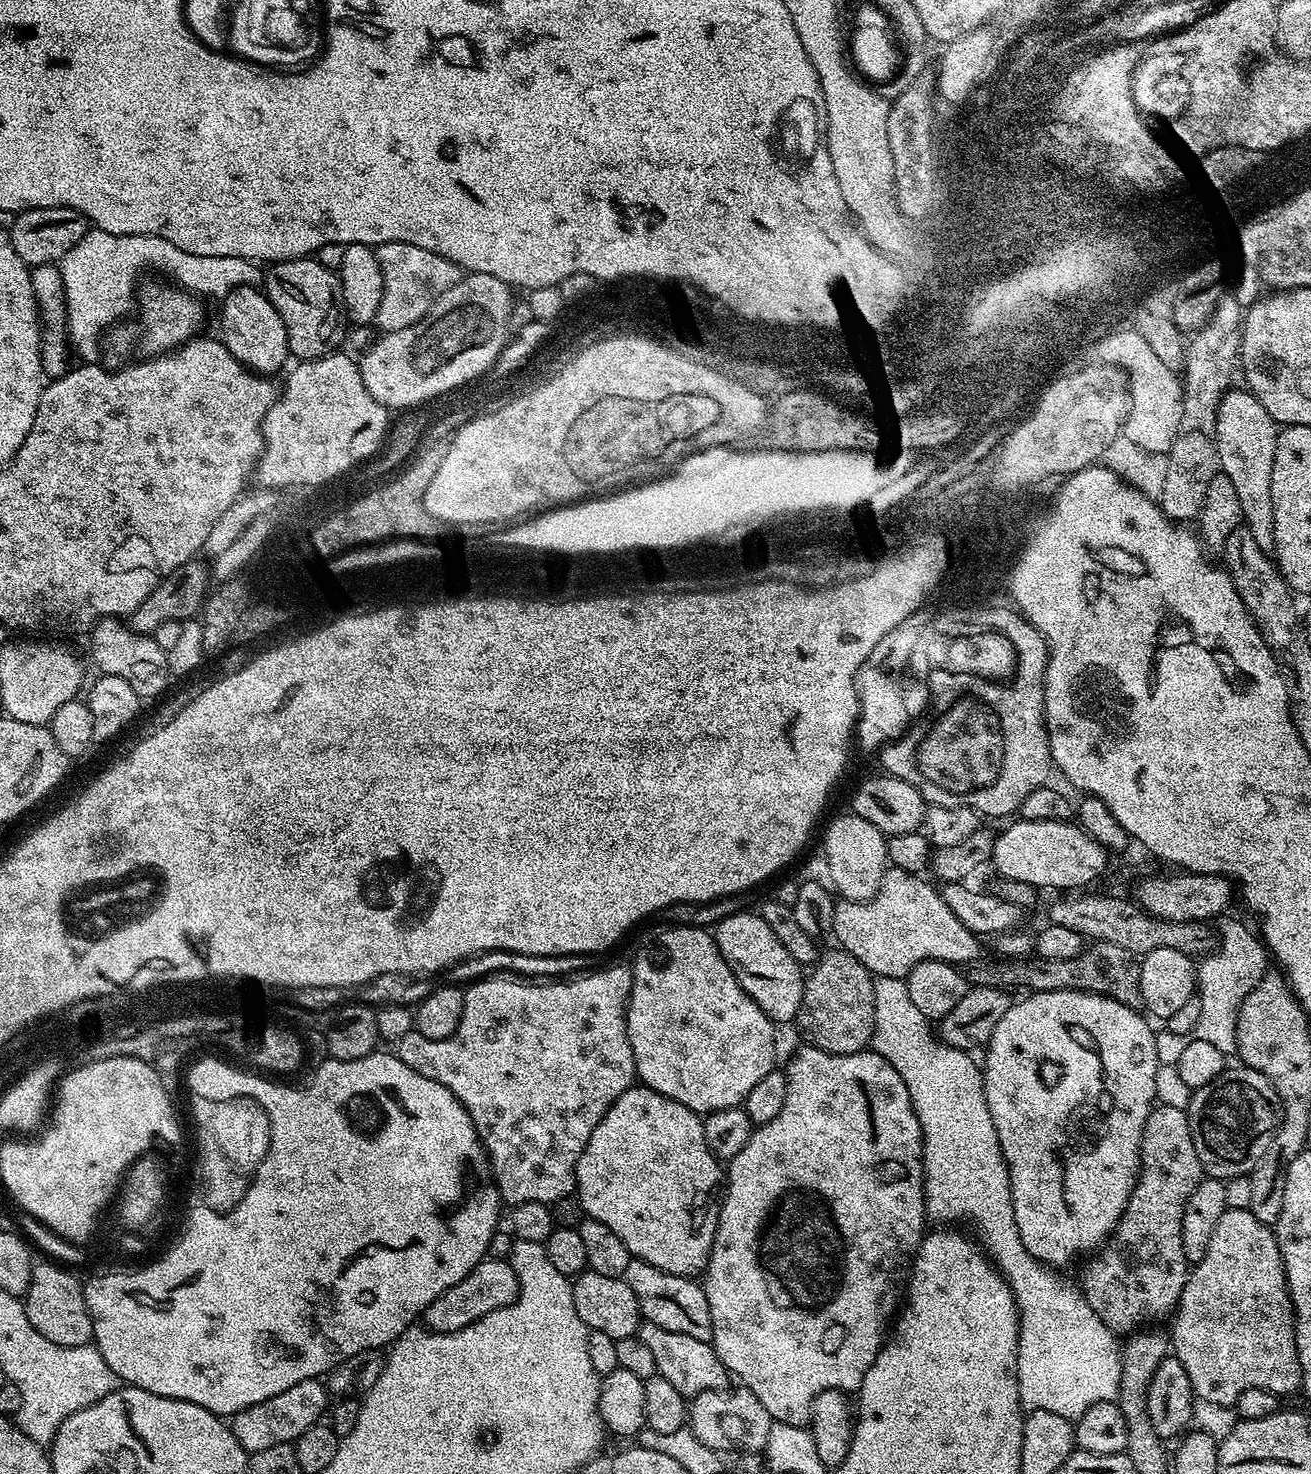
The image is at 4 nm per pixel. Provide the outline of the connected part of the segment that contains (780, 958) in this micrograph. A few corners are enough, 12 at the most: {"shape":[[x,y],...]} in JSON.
{"shape":[[755,911],[714,927],[734,978],[773,1022],[795,1021],[802,965]]}

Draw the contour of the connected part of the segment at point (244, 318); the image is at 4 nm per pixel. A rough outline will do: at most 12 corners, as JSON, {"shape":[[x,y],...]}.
{"shape":[[259,287],[223,297],[219,339],[273,374],[290,360],[286,326]]}

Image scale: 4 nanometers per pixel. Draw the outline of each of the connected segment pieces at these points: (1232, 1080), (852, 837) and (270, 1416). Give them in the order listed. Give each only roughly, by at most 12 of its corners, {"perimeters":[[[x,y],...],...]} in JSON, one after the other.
{"perimeters":[[[1229,1067],[1186,1109],[1213,1180],[1251,1174],[1284,1106],[1270,1078]],[[854,814],[824,832],[831,887],[869,900],[888,871],[888,837]],[[323,1379],[303,1380],[231,1417],[251,1454],[292,1444],[325,1419]]]}

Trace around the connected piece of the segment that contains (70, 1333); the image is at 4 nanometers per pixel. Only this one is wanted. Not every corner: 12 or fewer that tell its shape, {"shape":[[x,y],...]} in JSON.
{"shape":[[33,1263],[22,1303],[30,1326],[63,1348],[92,1340],[84,1284]]}

